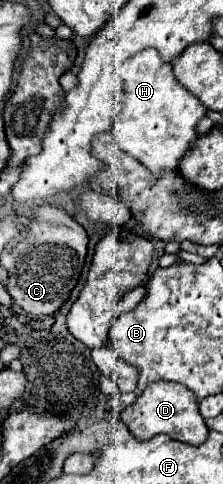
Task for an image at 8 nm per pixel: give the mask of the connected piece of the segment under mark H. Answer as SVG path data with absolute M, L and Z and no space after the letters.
M156 49L132 55L124 63L116 65L114 73L124 83L120 89L122 109L112 121L114 143L156 175L164 169L178 169L182 155L198 137L196 123L206 115L204 105L176 81L172 65L162 61Z

